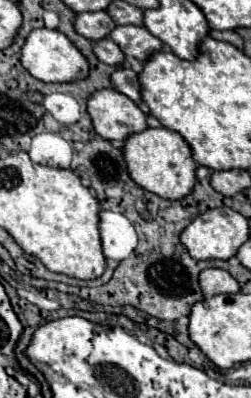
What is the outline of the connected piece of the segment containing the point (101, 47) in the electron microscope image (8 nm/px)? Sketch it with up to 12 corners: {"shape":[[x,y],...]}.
{"shape":[[112,39],[96,41],[94,53],[106,65],[122,65],[124,53]]}

